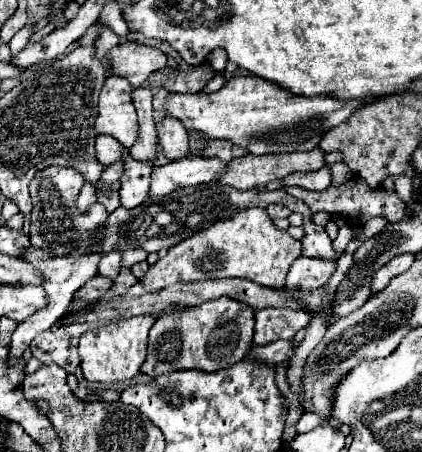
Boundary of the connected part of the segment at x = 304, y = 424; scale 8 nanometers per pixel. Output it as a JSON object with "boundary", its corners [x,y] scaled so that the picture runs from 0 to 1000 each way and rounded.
{"boundary":[[[730,909],[730,914],[720,914],[720,918],[711,923],[711,931],[706,931],[706,940],[701,940],[701,954],[706,954],[706,958],[730,958],[730,954],[739,954],[739,949],[749,949],[749,945],[758,945],[758,940],[777,940],[777,936],[782,936],[782,927],[768,927],[763,918]]]}

